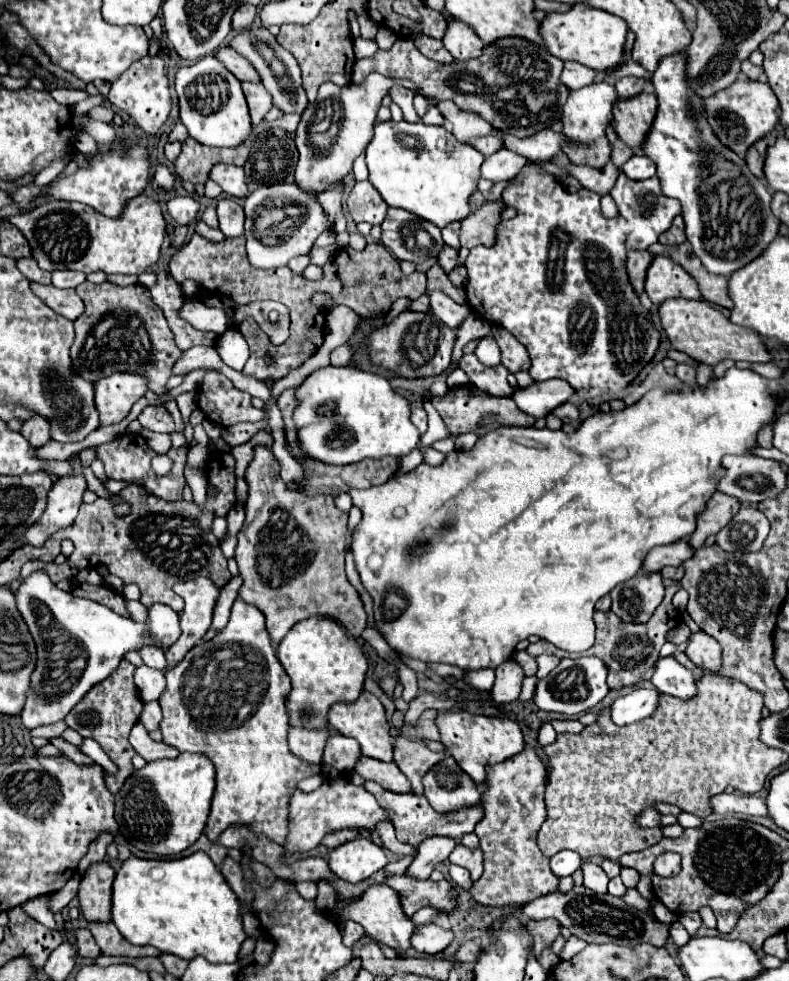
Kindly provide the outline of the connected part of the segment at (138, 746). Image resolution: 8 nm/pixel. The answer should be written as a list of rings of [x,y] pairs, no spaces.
[[[138,722],[134,724],[132,732],[130,732],[130,744],[136,750],[136,754],[140,754],[146,762],[154,762],[154,760],[162,760],[162,758],[176,758],[176,750],[172,750],[170,746],[166,748],[164,742],[154,742],[146,728]]]

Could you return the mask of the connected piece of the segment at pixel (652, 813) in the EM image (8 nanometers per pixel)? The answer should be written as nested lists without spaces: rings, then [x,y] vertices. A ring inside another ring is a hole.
[[[654,808],[642,810],[642,812],[638,814],[638,818],[636,818],[636,824],[638,824],[640,828],[652,828],[652,826],[658,826],[658,822],[660,822],[660,814],[658,814]]]

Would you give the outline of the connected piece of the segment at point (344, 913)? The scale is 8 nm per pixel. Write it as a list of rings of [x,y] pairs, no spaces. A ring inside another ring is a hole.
[[[372,884],[358,902],[354,902],[354,904],[350,904],[346,908],[334,906],[332,912],[328,912],[328,916],[330,916],[330,920],[334,916],[334,920],[340,920],[340,922],[350,918],[350,920],[362,924],[366,934],[370,934],[378,942],[388,944],[396,952],[396,956],[402,956],[412,946],[410,936],[414,934],[414,924],[410,922],[410,918],[404,916],[402,908],[400,908],[400,902],[396,902],[396,900],[398,900],[398,896],[396,896],[396,892],[392,888],[388,888],[384,884]]]

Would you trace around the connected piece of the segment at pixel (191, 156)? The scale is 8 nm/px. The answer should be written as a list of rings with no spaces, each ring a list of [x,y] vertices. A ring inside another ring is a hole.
[[[186,138],[182,142],[182,152],[174,162],[174,170],[182,180],[188,180],[192,184],[206,184],[210,176],[210,168],[218,162],[244,166],[248,160],[250,148],[248,144],[240,144],[236,148],[212,148],[198,144],[194,138]]]

